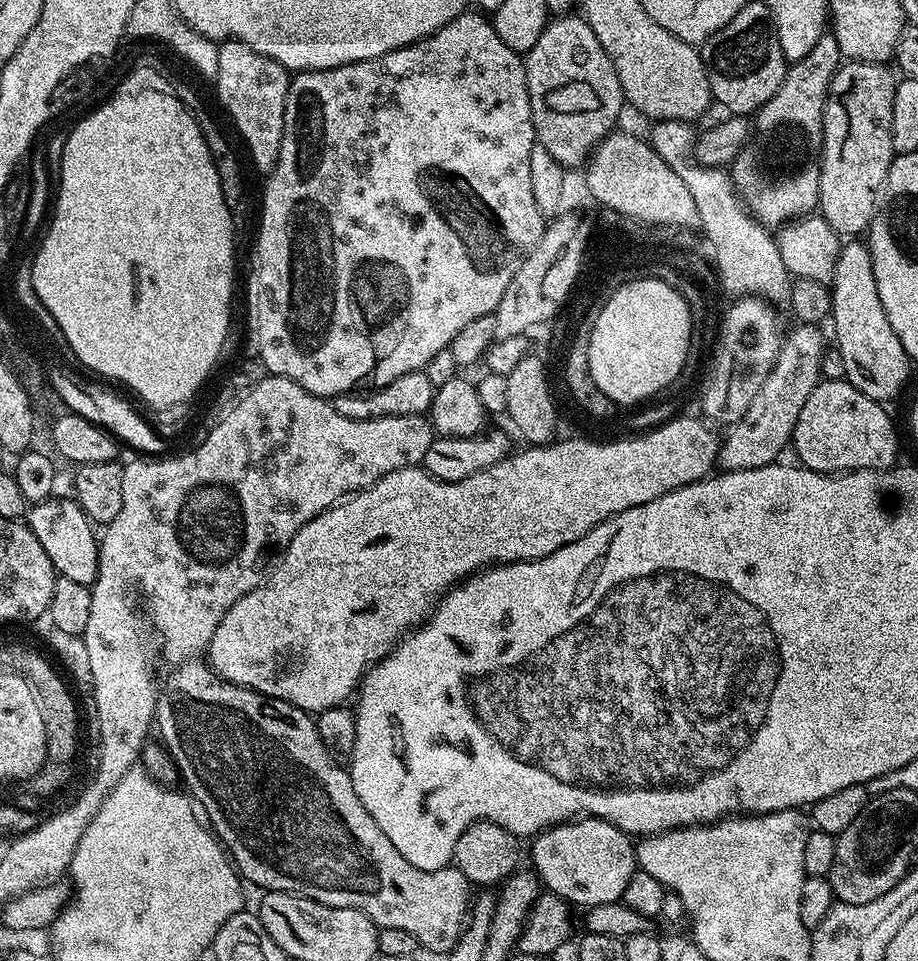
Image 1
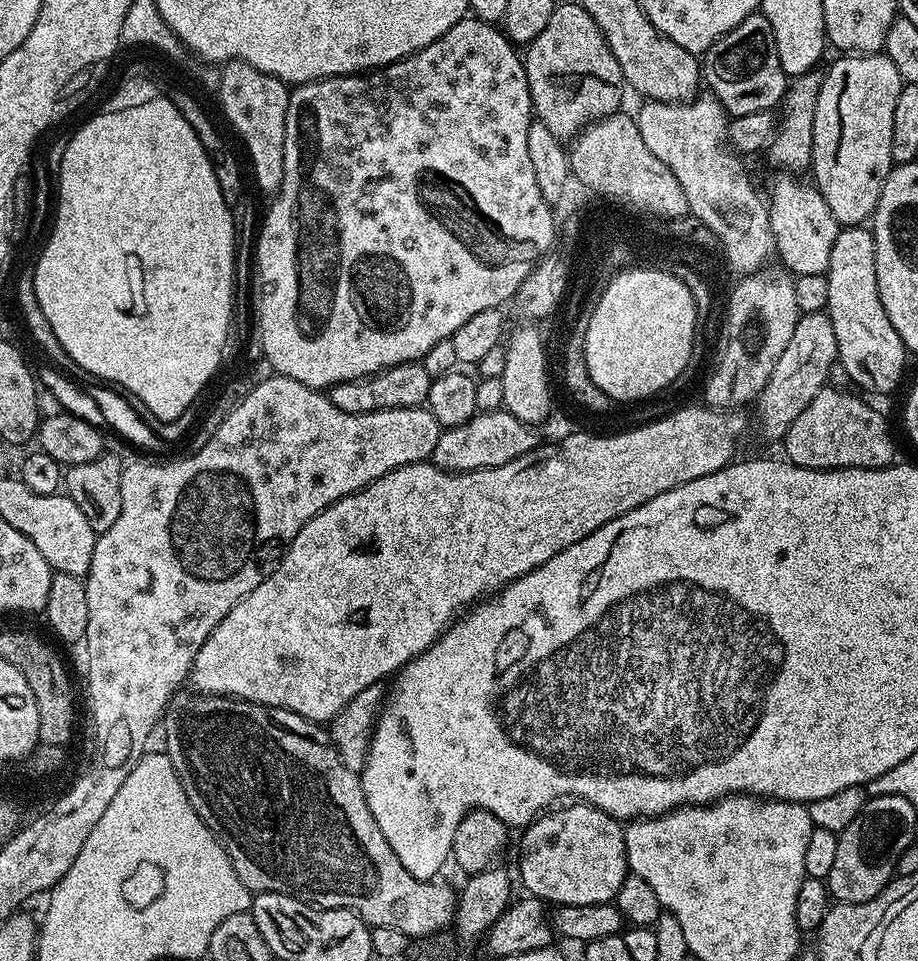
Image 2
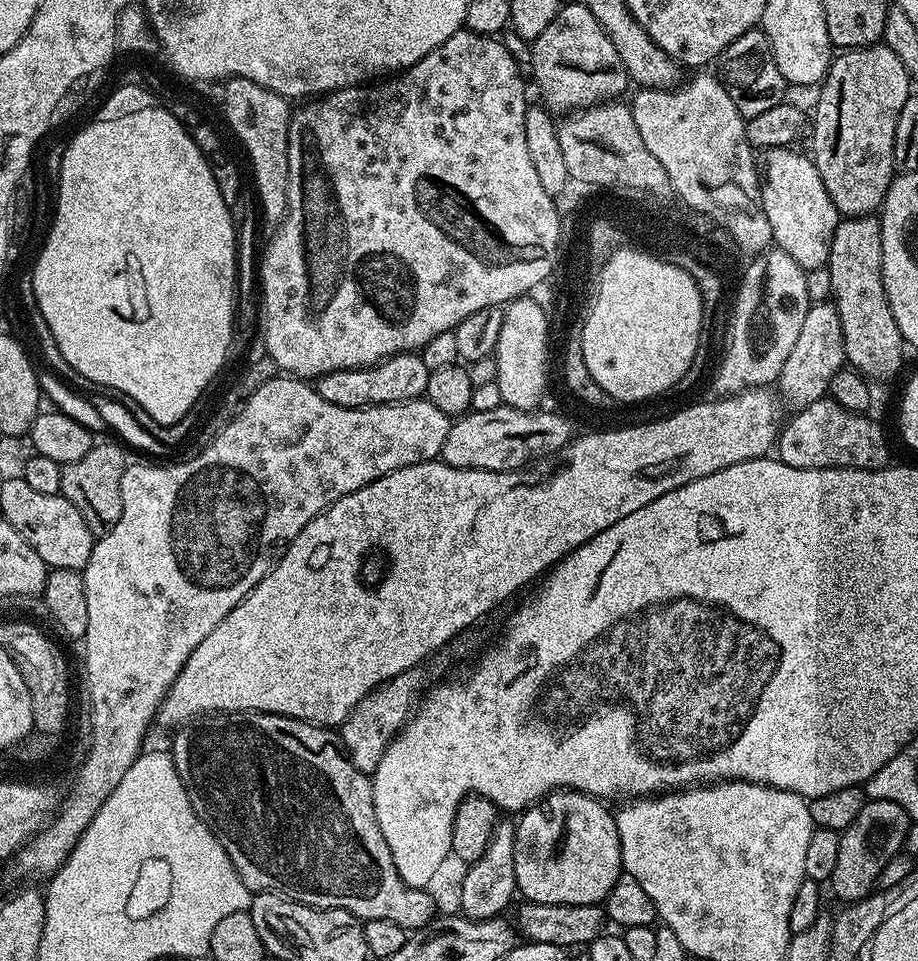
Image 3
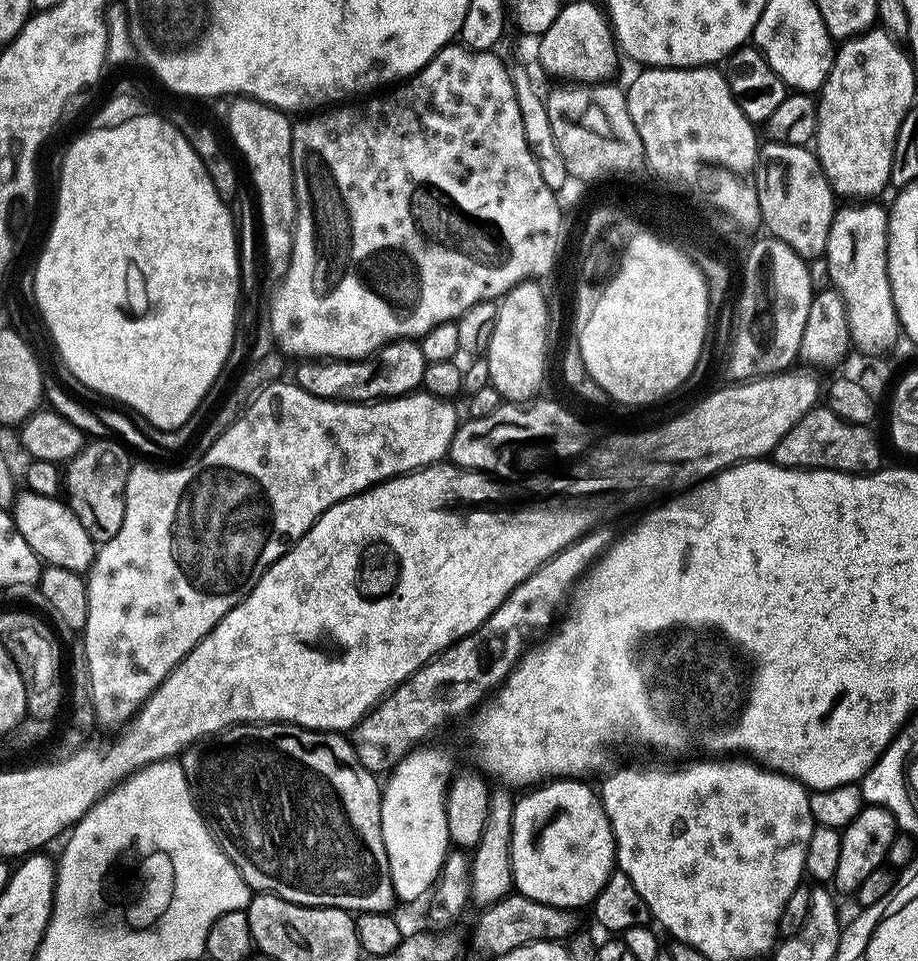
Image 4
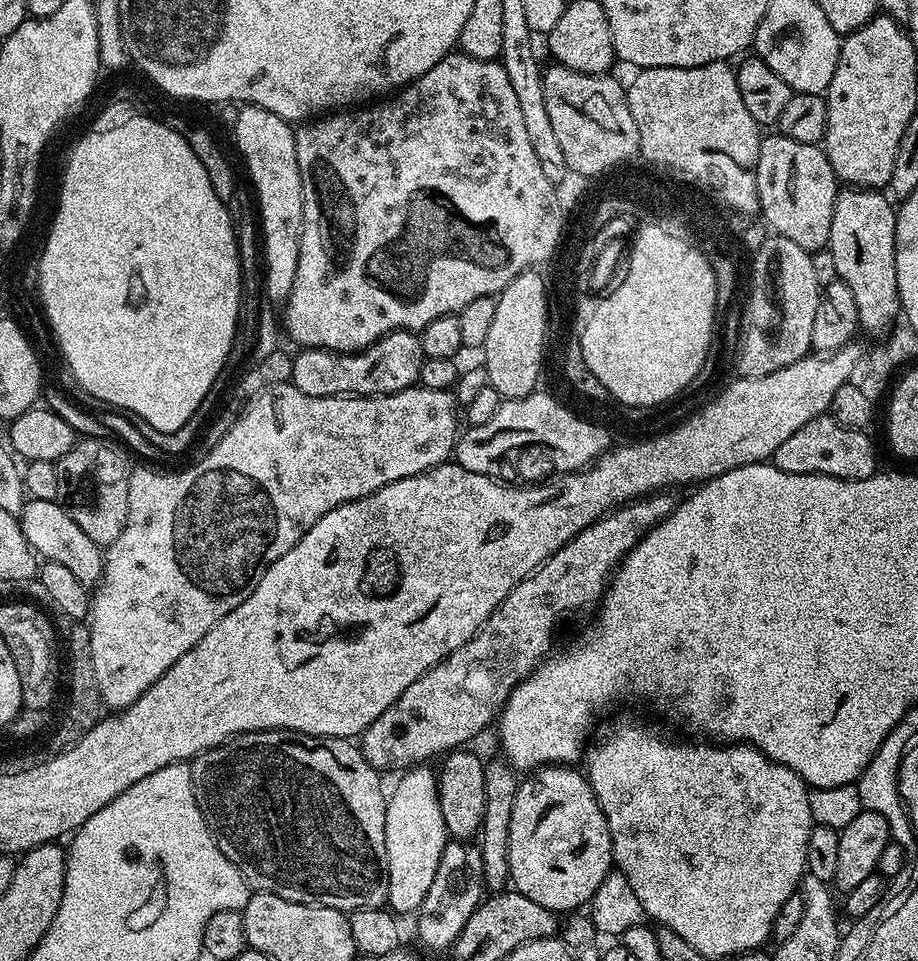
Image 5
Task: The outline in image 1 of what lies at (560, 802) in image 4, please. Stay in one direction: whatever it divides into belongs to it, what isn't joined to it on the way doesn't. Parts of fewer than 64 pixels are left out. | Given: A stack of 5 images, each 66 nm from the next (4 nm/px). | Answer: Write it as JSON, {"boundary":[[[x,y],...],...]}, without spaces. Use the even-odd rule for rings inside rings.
{"boundary":[[[576,818],[555,824],[539,833],[531,844],[531,867],[540,884],[572,906],[584,904],[589,909],[602,906],[602,902],[623,901],[626,885],[638,871],[633,837],[605,820]]]}

